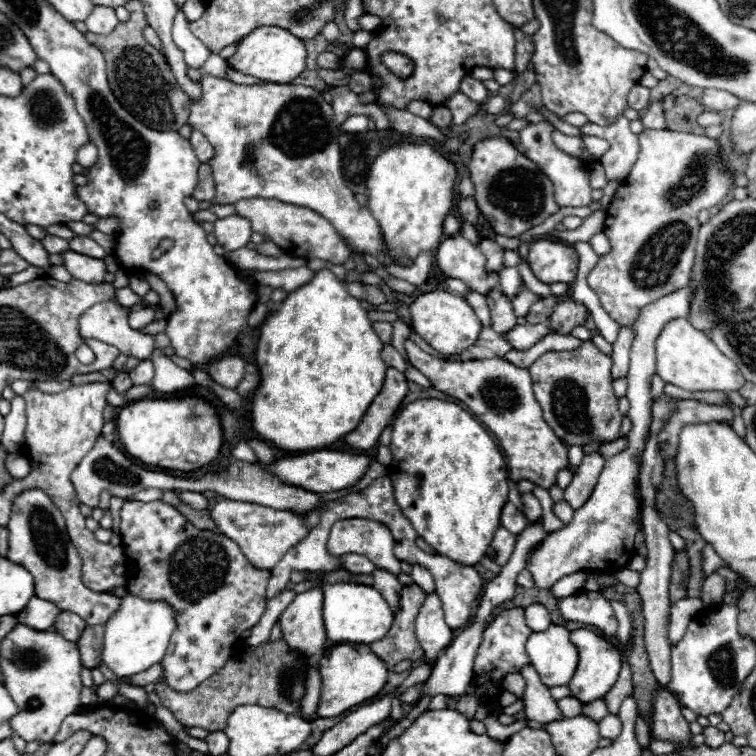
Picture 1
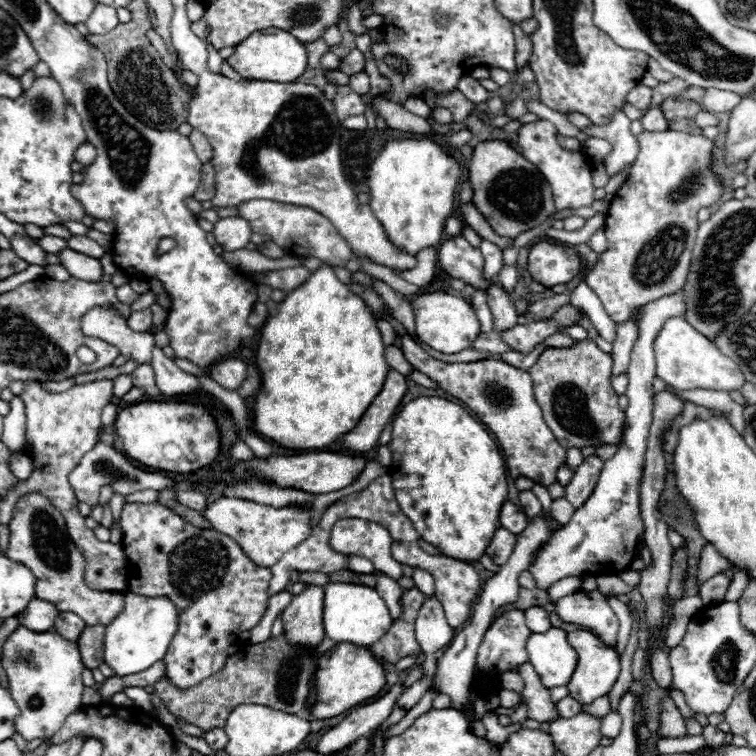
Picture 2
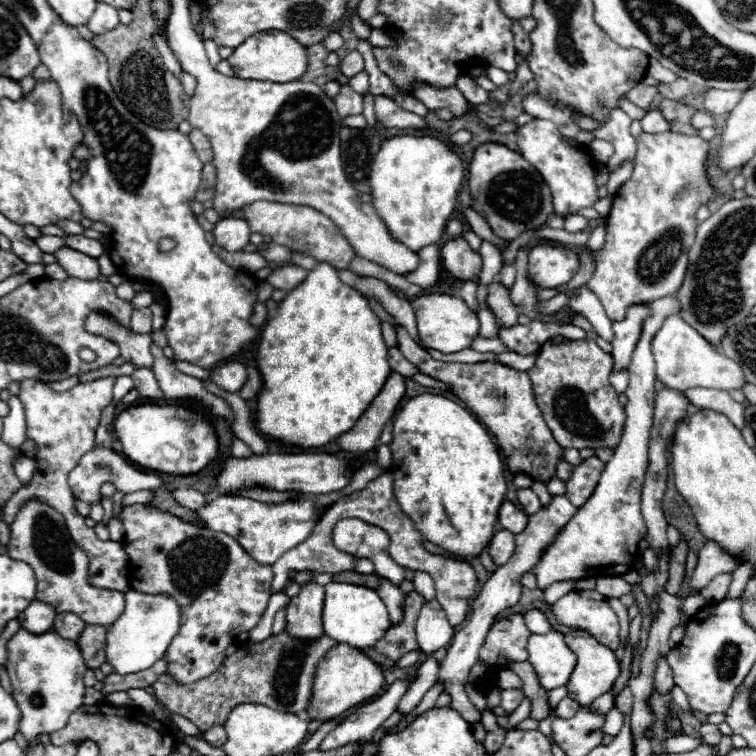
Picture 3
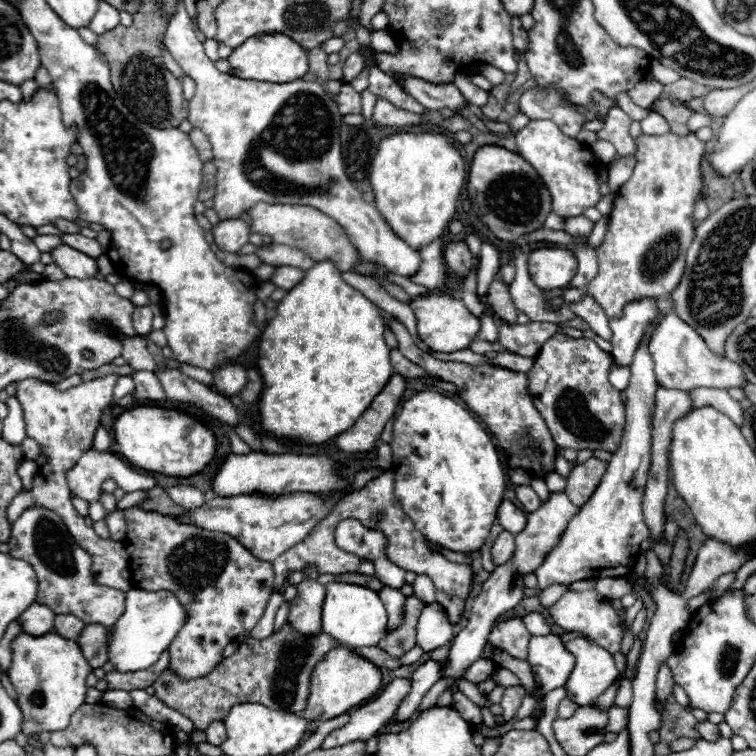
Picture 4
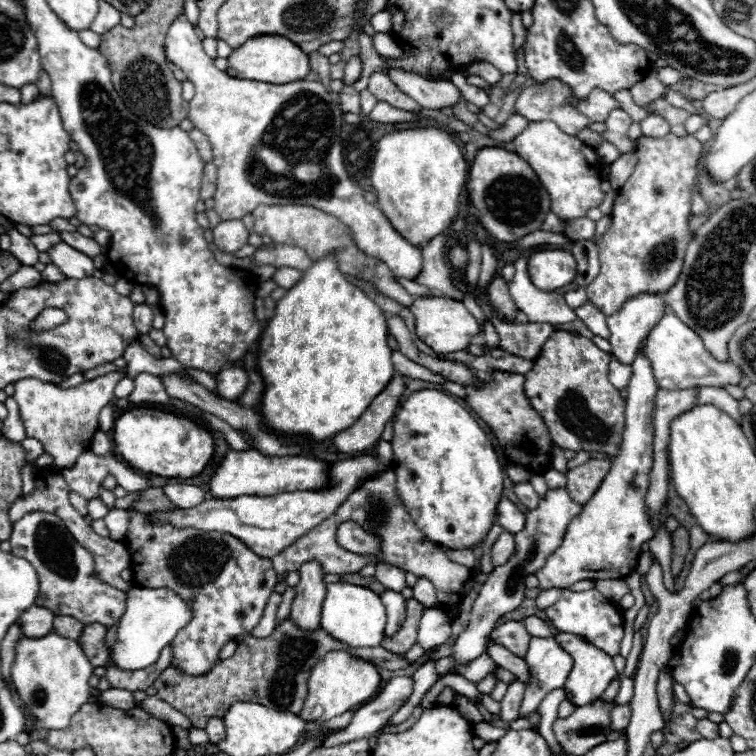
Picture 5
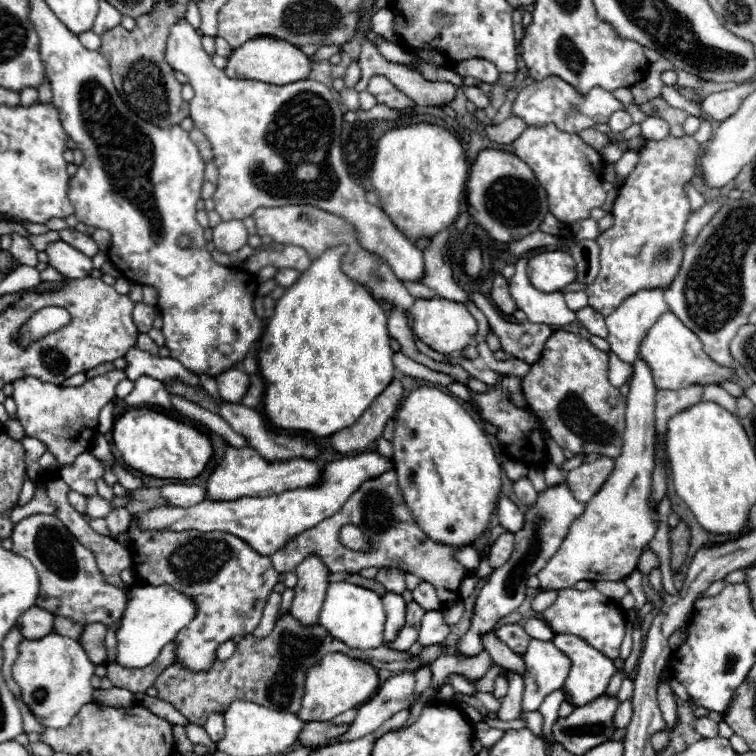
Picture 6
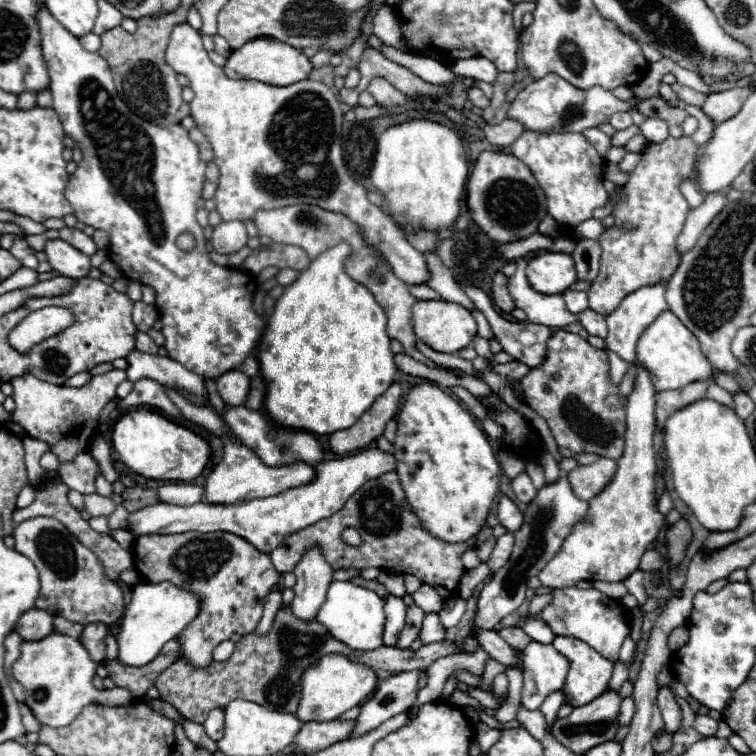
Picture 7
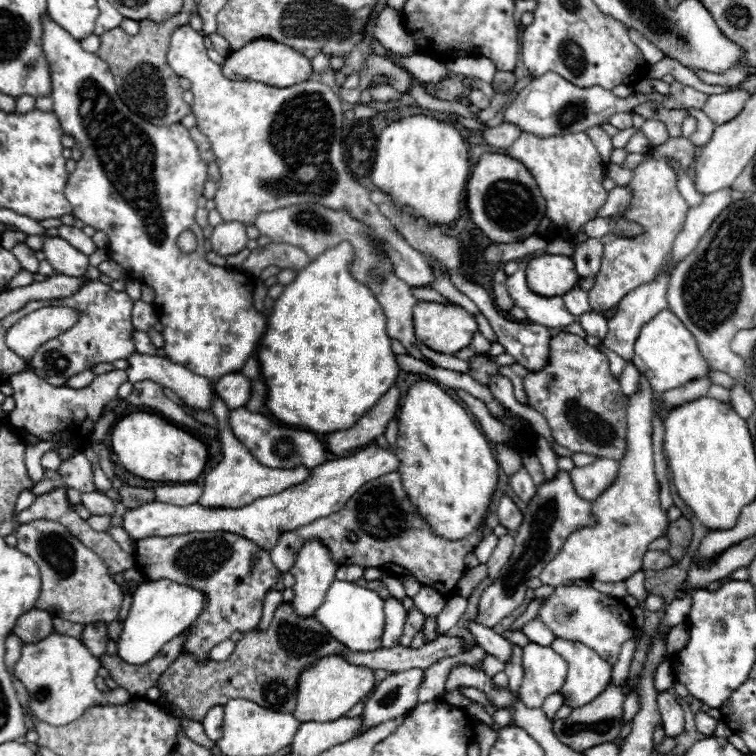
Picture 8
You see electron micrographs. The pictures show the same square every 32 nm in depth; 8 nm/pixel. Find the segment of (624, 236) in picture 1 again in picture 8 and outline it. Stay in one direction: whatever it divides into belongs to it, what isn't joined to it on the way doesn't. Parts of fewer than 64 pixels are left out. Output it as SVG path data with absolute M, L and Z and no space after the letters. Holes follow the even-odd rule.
M668 138L666 146L654 148L654 158L644 160L634 168L634 178L630 180L630 188L634 190L632 204L628 212L622 216L626 220L638 222L644 228L644 234L636 238L622 238L622 236L604 236L604 254L602 254L602 266L596 276L596 284L588 290L590 306L598 312L610 310L616 306L630 290L638 288L640 284L652 282L656 278L656 272L664 264L666 256L670 254L670 248L678 236L678 232L684 226L684 218L688 212L686 200L676 190L676 174L668 166L666 156L680 160L682 170L688 170L694 162L696 148L688 138Z

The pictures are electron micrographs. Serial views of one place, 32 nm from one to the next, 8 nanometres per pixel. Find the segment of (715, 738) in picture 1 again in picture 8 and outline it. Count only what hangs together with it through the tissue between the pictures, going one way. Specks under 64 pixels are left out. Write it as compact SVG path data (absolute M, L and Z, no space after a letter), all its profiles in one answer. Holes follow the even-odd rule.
M696 712L694 714L696 718L696 728L702 732L702 734L714 734L714 728L716 728L716 720L712 716L708 716L706 712Z

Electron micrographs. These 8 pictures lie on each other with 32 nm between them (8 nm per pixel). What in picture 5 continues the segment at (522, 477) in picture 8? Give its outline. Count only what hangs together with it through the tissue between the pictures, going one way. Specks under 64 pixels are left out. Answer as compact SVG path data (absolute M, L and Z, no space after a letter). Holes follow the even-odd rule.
M518 482L514 484L514 492L518 496L518 500L526 506L526 508L536 508L538 506L538 494L532 488L530 482Z

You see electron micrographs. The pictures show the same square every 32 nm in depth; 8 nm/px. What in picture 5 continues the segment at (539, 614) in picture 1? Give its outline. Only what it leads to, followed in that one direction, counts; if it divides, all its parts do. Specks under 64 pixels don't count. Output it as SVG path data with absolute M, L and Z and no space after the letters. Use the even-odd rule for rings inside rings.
M538 616L526 618L526 620L524 620L524 626L526 626L526 632L528 632L530 636L534 636L534 638L548 638L548 636L552 636L550 626L548 626L542 618L538 618Z

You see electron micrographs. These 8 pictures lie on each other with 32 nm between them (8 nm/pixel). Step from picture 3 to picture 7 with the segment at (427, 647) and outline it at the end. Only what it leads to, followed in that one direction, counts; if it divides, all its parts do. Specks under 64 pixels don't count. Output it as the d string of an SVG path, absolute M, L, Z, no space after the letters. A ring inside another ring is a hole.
M426 614L424 622L422 622L422 630L420 630L420 638L424 644L432 644L438 642L446 636L446 630L440 626L440 618L438 614Z

